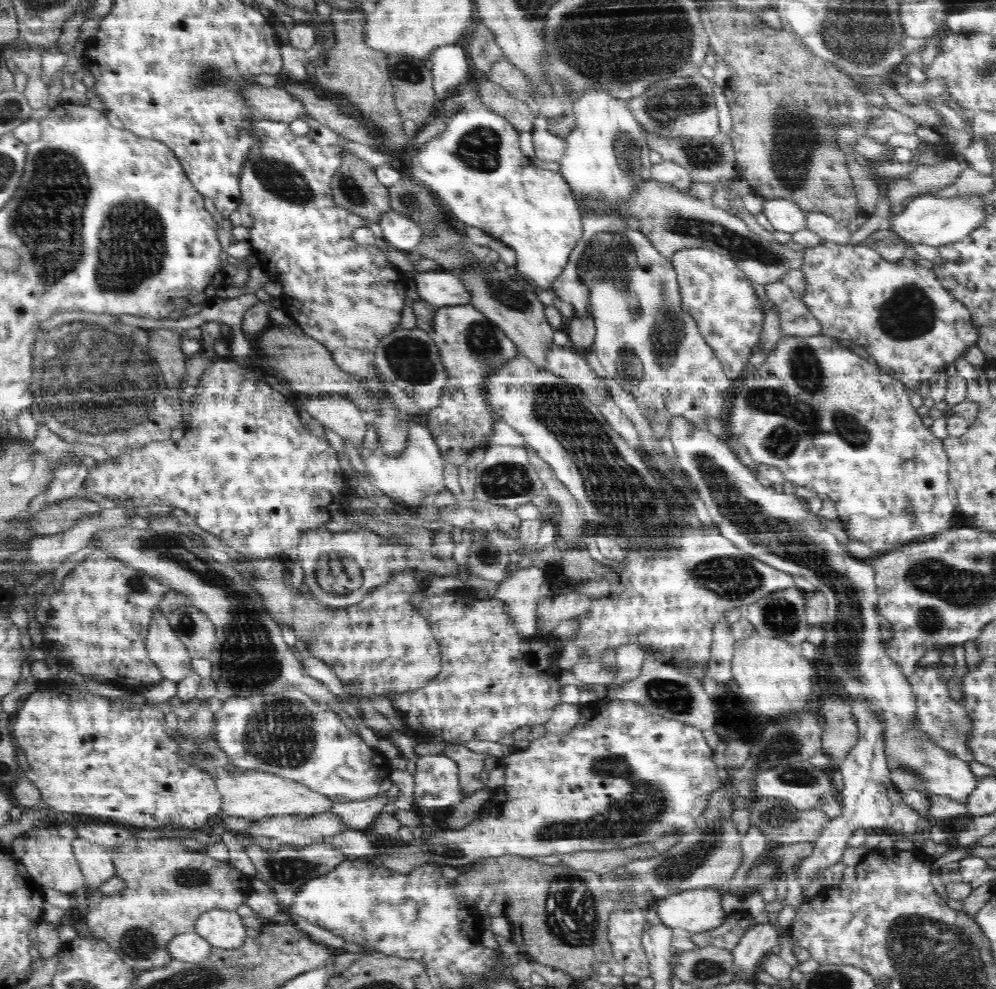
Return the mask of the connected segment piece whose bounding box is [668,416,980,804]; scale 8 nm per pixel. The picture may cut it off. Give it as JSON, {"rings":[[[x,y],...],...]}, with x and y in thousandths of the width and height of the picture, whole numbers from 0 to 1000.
{"rings":[[[675,421],[671,429],[671,439],[675,443],[675,449],[680,459],[681,468],[685,475],[694,485],[694,489],[699,489],[697,494],[701,497],[717,530],[723,534],[725,542],[735,548],[744,560],[752,561],[757,565],[769,569],[769,571],[783,576],[795,582],[803,582],[811,588],[817,590],[819,597],[827,599],[830,608],[831,627],[828,627],[826,637],[829,647],[827,647],[827,661],[831,665],[831,671],[835,675],[835,684],[841,686],[841,692],[845,698],[857,708],[867,708],[873,718],[884,722],[888,730],[888,760],[894,778],[896,791],[902,799],[929,799],[934,804],[950,804],[954,807],[968,812],[971,805],[980,797],[984,787],[974,780],[974,774],[966,767],[960,765],[958,761],[940,753],[932,743],[926,741],[920,735],[920,706],[916,701],[916,694],[911,685],[906,680],[902,670],[898,666],[892,665],[888,651],[891,647],[886,644],[886,631],[884,631],[884,621],[882,614],[883,602],[879,588],[880,579],[876,575],[873,568],[857,566],[851,562],[848,552],[839,546],[837,540],[827,536],[822,526],[817,524],[807,512],[805,506],[801,506],[795,499],[777,497],[775,493],[765,493],[761,488],[761,481],[757,481],[755,475],[751,475],[739,459],[731,453],[734,448],[727,448],[719,443],[711,435],[705,435],[691,427],[684,421]]]}

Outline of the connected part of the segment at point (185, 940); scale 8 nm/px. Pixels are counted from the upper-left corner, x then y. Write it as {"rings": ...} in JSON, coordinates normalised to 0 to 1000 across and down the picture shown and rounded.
{"rings":[[[196,940],[175,947],[168,954],[168,962],[175,971],[203,973],[212,964],[214,957]]]}

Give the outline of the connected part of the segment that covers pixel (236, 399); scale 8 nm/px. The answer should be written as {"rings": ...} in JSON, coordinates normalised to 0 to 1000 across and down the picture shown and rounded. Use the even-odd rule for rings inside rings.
{"rings":[[[213,359],[211,369],[201,381],[200,390],[191,415],[192,426],[187,430],[185,440],[180,446],[175,448],[173,444],[153,445],[143,453],[133,453],[133,455],[127,455],[127,459],[122,459],[122,461],[114,461],[105,468],[99,467],[89,474],[85,487],[82,487],[81,497],[96,497],[108,504],[118,503],[123,509],[132,505],[135,512],[160,510],[182,514],[197,526],[197,530],[203,536],[222,545],[227,555],[237,561],[241,560],[245,564],[257,566],[285,562],[285,558],[289,555],[299,554],[302,542],[307,537],[318,536],[321,531],[333,526],[343,526],[351,506],[355,503],[355,494],[349,488],[351,480],[339,470],[339,460],[329,449],[328,444],[321,444],[307,435],[307,432],[301,427],[299,415],[293,411],[293,406],[289,402],[292,396],[279,387],[275,378],[267,377],[266,372],[256,367],[241,369],[231,362],[225,365],[225,363]]]}

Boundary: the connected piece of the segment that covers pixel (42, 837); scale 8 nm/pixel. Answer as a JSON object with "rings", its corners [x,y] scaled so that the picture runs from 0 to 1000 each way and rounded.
{"rings":[[[34,836],[24,842],[22,849],[25,861],[21,871],[36,894],[65,903],[73,903],[77,898],[85,897],[85,888],[74,866],[71,851],[62,846],[57,837]]]}

